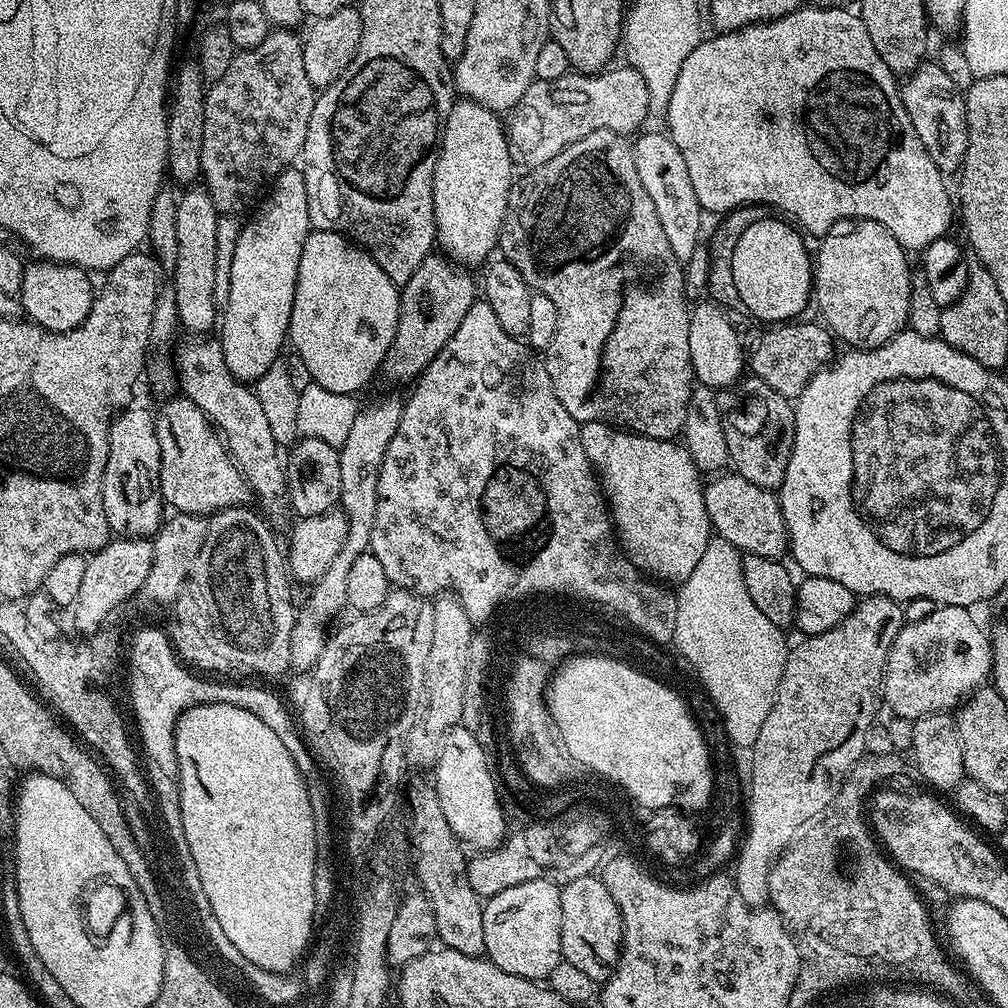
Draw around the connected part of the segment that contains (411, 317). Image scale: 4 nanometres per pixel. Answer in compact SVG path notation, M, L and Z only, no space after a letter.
M443 254L428 256L414 270L410 282L400 289L400 309L398 310L397 333L394 334L393 344L385 354L382 365L382 376L393 380L396 384L415 381L434 362L438 350L450 342L454 330L466 318L466 310L478 299L478 284L472 281L467 267L449 260Z

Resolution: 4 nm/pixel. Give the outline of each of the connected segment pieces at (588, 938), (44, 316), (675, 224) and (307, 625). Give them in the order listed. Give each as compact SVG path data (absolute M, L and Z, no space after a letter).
M591 874L563 885L560 897L562 898L561 957L598 982L608 980L620 960L620 942L624 938L620 911L610 890L606 890L599 875Z
M45 258L37 259L37 264L29 263L24 270L24 281L18 293L23 312L33 324L41 324L52 332L69 332L90 314L94 299L94 284L87 271L77 264L62 264Z
M667 131L643 132L635 137L637 140L632 144L638 179L641 180L642 186L646 186L646 194L650 194L654 210L658 210L658 222L662 222L662 231L670 242L670 250L674 250L674 258L688 262L695 254L696 243L700 240L702 209L698 194L694 194L694 186L690 183L690 174L686 171L686 158L682 158L682 150L674 146Z
M384 396L373 404L368 404L357 411L354 424L346 442L338 451L342 466L342 490L340 491L339 507L348 518L346 542L342 542L342 550L334 557L334 562L326 566L319 580L311 585L312 593L308 601L296 613L296 625L290 638L291 667L307 673L318 662L324 649L326 631L324 627L335 612L345 611L346 581L351 566L357 560L358 554L369 551L374 530L374 510L378 502L378 474L382 470L382 458L386 458L386 446L390 446L390 438L394 438L394 430L398 430L398 422L402 418L404 405L401 397Z

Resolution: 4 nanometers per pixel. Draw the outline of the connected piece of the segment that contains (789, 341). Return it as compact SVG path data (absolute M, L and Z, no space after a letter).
M784 322L772 326L768 333L756 344L750 356L750 372L757 380L766 382L770 390L778 394L795 398L806 390L806 386L833 359L832 344L834 337L823 323L800 324L801 322Z

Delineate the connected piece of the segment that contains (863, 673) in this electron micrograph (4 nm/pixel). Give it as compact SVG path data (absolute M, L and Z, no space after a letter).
M889 596L863 597L857 603L842 622L838 622L838 626L834 626L830 630L826 630L817 636L804 636L801 644L789 651L786 658L786 666L782 670L782 682L778 682L778 694L774 698L774 706L770 706L770 714L766 714L766 722L762 722L762 731L759 732L758 738L750 749L752 755L752 777L746 780L746 831L743 833L742 839L738 844L738 851L734 857L734 865L736 864L736 872L734 871L734 879L738 894L742 894L742 902L746 902L752 908L762 908L768 904L768 895L770 894L770 870L772 865L782 853L786 850L786 846L795 836L801 835L805 831L804 828L811 822L815 816L823 817L824 811L833 807L837 798L837 789L844 782L845 777L851 768L859 762L866 753L866 734L874 726L872 720L876 716L876 707L882 704L882 685L884 683L884 667L888 661L888 651L894 642L894 638L898 638L898 634L905 626L904 609L901 601L892 600Z

